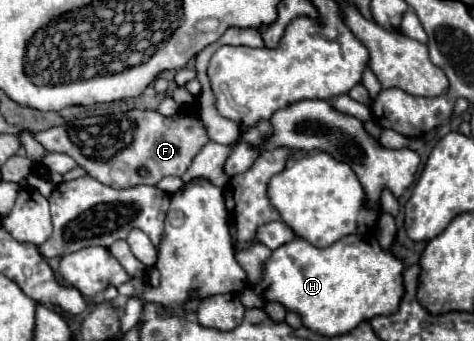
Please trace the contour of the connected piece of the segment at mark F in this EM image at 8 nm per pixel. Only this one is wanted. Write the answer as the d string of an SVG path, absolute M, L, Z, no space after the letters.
M131 109L127 113L77 119L33 137L47 149L73 157L93 179L113 189L157 185L167 175L185 173L199 149L209 141L197 115L163 117L159 111Z

